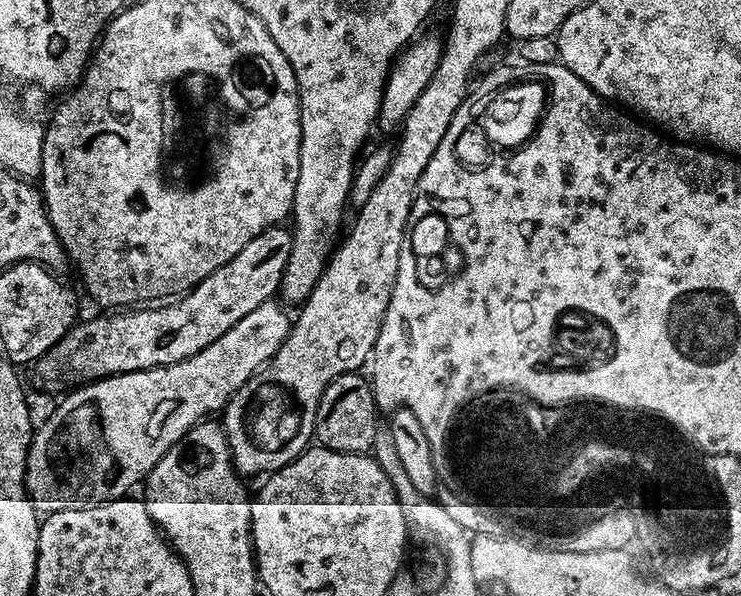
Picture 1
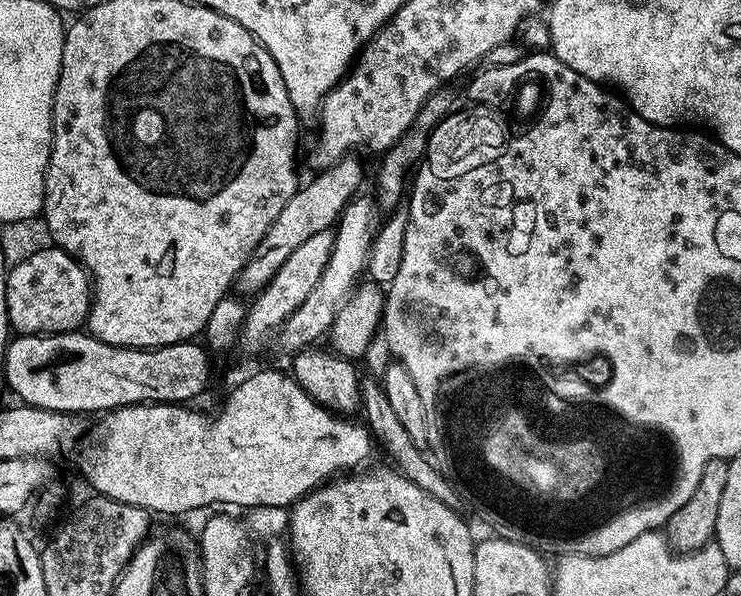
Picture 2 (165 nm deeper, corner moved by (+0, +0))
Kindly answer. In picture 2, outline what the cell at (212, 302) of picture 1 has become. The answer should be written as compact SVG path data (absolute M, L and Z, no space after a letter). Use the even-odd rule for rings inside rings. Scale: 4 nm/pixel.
M356 154L341 156L338 162L334 162L328 168L319 169L309 184L301 183L297 187L290 202L286 202L278 218L274 218L270 230L266 230L262 242L254 246L246 266L242 266L242 270L236 275L234 288L237 293L255 294L263 290L270 278L278 274L282 262L286 262L286 258L290 258L290 254L294 254L294 250L298 250L302 242L307 242L314 234L322 234L322 230L332 228L339 221L344 207L351 200L355 200L363 189L360 187L364 184L364 164L360 159L361 157Z

